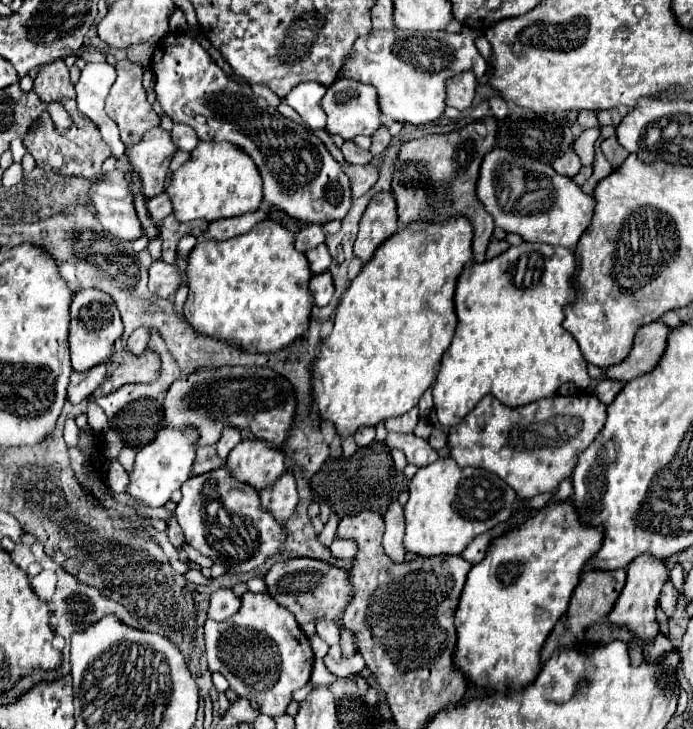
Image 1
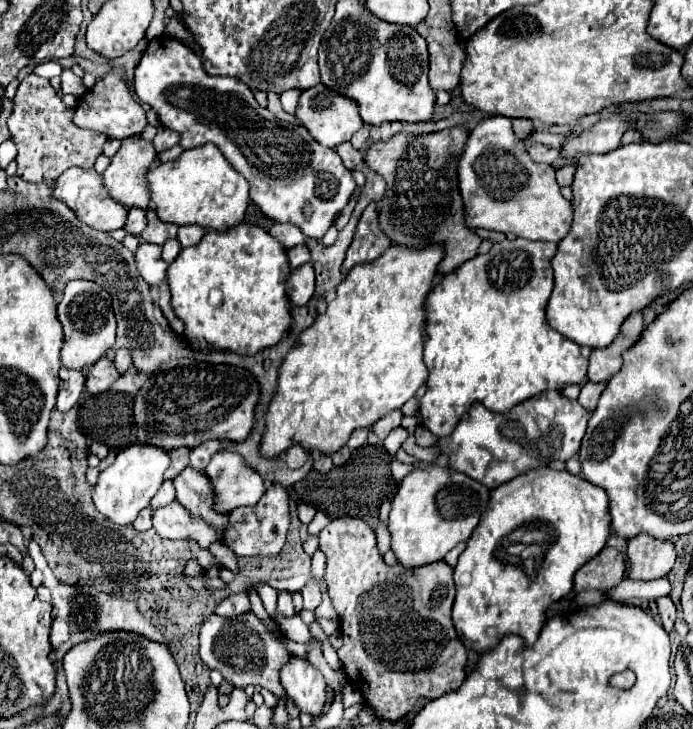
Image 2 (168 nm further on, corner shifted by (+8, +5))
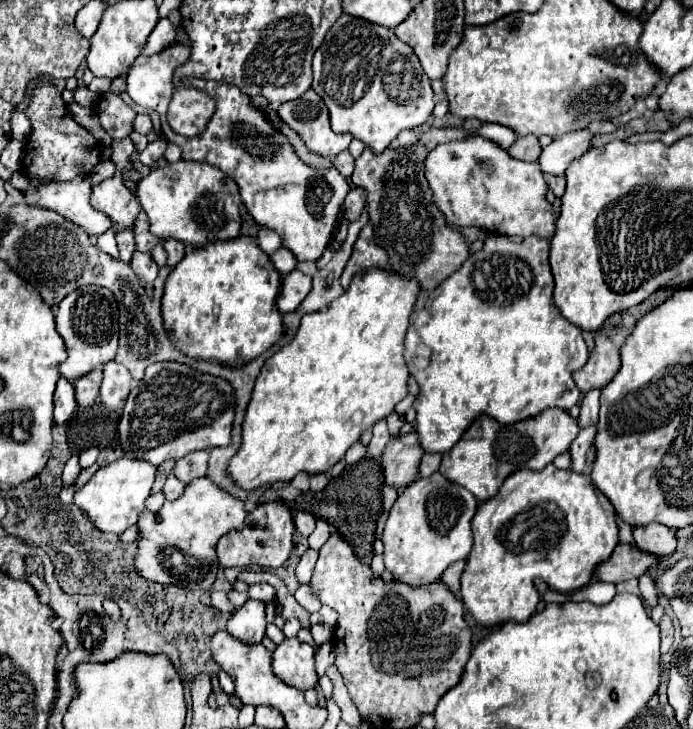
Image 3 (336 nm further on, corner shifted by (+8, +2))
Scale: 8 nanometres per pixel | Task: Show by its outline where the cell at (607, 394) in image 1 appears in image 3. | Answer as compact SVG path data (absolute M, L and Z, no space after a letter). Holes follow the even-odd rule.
M598 389L584 395L584 399L580 403L580 417L578 417L578 425L582 429L598 423L598 405L600 405L600 391Z

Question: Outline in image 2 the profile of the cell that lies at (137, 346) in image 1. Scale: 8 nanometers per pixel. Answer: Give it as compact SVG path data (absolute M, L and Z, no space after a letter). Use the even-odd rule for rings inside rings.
M120 348L120 350L116 352L114 364L116 364L116 368L118 368L120 372L126 372L126 370L130 368L130 364L132 364L132 354L130 354L130 350L128 350L128 348Z

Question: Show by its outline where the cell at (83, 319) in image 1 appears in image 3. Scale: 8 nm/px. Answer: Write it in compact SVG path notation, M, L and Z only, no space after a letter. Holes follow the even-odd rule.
M80 287L66 295L56 311L56 329L66 343L68 357L60 365L62 377L76 381L116 357L118 351L118 303L106 287Z

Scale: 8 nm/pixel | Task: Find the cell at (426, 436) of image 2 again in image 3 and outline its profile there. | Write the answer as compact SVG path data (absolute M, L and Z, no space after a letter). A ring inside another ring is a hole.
M414 431L408 435L392 437L380 459L386 485L404 489L408 483L414 483L418 479L420 457L424 457L424 451L418 445L418 435Z

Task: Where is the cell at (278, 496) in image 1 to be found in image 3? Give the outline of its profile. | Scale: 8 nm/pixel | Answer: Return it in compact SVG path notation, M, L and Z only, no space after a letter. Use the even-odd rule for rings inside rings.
M270 501L258 505L252 513L248 513L242 531L232 531L224 535L216 551L222 567L258 565L258 567L278 569L290 557L292 547L294 547L294 521L292 521L290 507L282 501Z

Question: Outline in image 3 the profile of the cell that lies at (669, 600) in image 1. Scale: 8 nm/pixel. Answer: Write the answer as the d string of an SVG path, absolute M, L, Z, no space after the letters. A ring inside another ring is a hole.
M664 615L660 621L660 635L662 635L662 655L664 655L672 647L672 635L674 635L672 619L668 615Z

